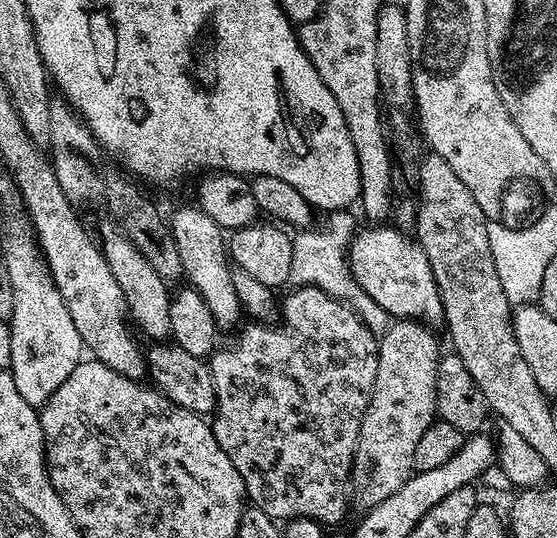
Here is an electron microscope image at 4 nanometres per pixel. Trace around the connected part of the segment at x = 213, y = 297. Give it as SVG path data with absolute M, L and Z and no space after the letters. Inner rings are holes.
M196 206L175 209L173 217L170 215L167 223L179 250L184 279L199 293L203 302L207 302L207 310L211 310L211 318L215 318L218 329L236 329L242 323L243 309L239 294L235 294L235 282L231 282L233 268L227 251L226 233L215 222L211 222L211 218L202 208Z

